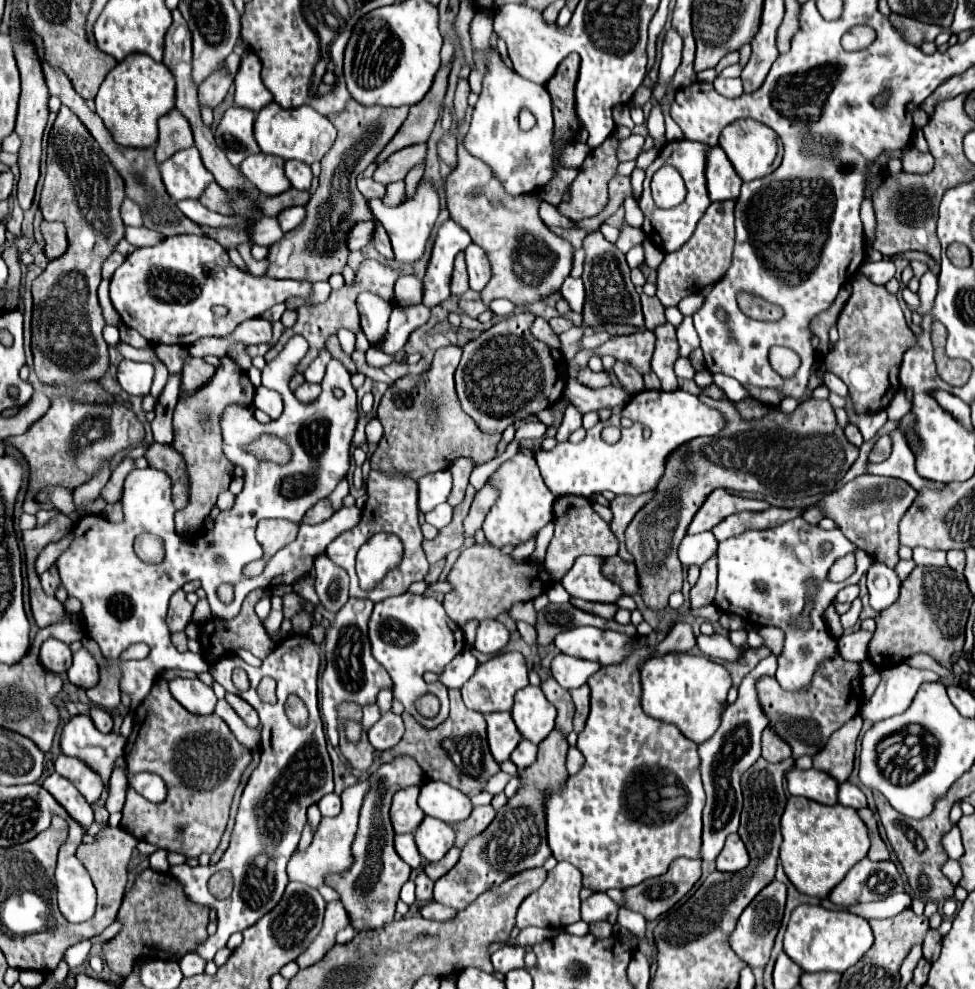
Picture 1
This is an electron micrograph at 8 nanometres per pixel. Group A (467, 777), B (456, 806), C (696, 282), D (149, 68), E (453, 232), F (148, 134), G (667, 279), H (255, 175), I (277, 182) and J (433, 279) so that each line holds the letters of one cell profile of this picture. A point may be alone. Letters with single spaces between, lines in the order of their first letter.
A
B
C G
D F
E J
H I

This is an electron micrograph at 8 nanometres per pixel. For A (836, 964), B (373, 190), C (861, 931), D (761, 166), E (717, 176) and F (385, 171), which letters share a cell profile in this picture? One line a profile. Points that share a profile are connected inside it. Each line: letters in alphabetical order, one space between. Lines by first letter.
A C
B
D
E
F

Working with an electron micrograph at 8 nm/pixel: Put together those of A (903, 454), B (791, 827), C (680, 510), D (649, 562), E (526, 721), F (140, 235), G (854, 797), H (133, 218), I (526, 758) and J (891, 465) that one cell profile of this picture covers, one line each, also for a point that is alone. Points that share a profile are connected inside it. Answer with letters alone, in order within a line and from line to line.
A J
B
C D
E
F
G
H
I

